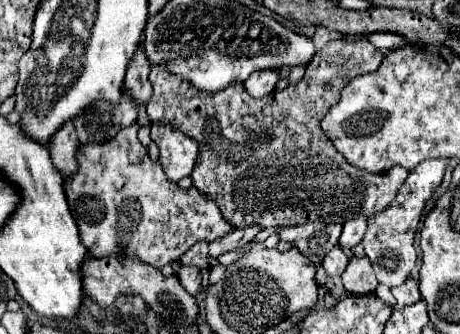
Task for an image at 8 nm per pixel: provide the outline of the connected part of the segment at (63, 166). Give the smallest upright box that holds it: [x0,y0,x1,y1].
[48,120,78,178]

